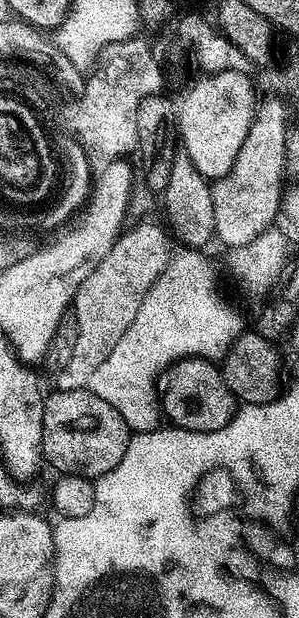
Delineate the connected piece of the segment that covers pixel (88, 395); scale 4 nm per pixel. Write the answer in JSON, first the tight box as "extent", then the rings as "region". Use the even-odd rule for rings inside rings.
{"extent":[42,388,131,480],"region":[[[88,388],[80,390],[51,389],[45,395],[44,404],[44,436],[42,437],[42,457],[58,469],[59,475],[74,475],[76,477],[97,480],[104,472],[112,472],[120,460],[124,460],[126,449],[130,443],[131,431],[108,404],[108,400],[100,400]]]}

